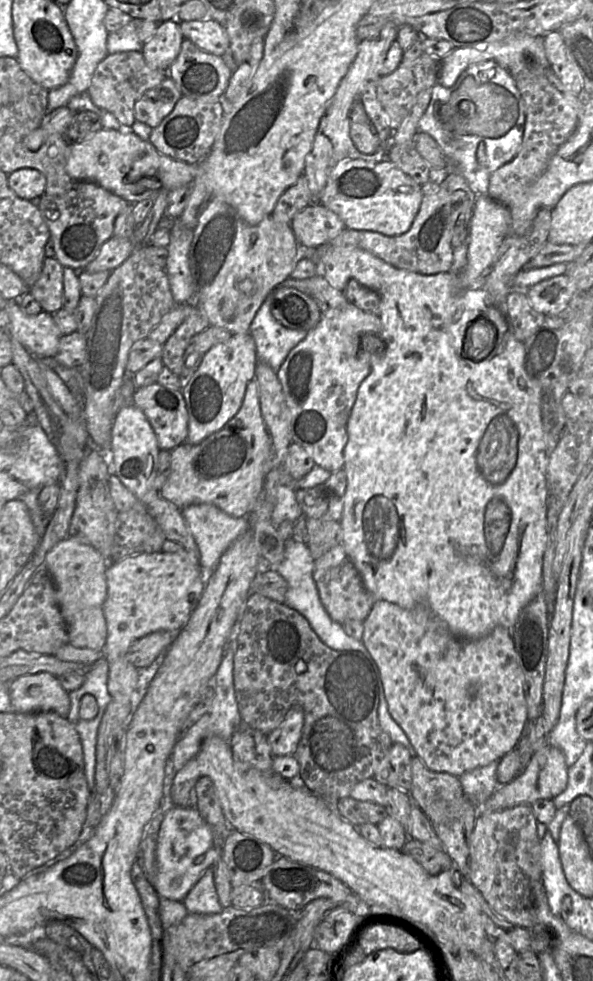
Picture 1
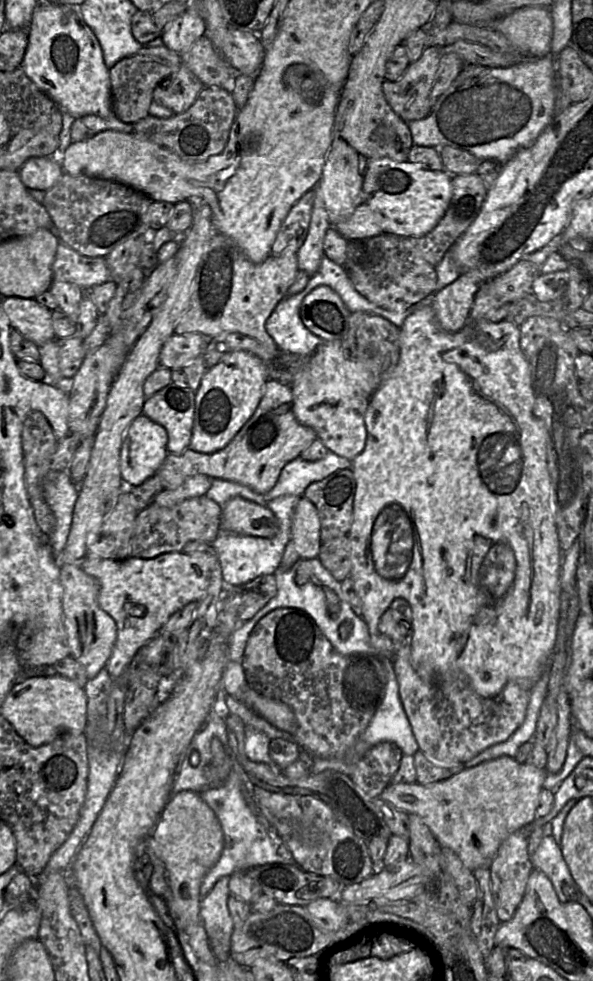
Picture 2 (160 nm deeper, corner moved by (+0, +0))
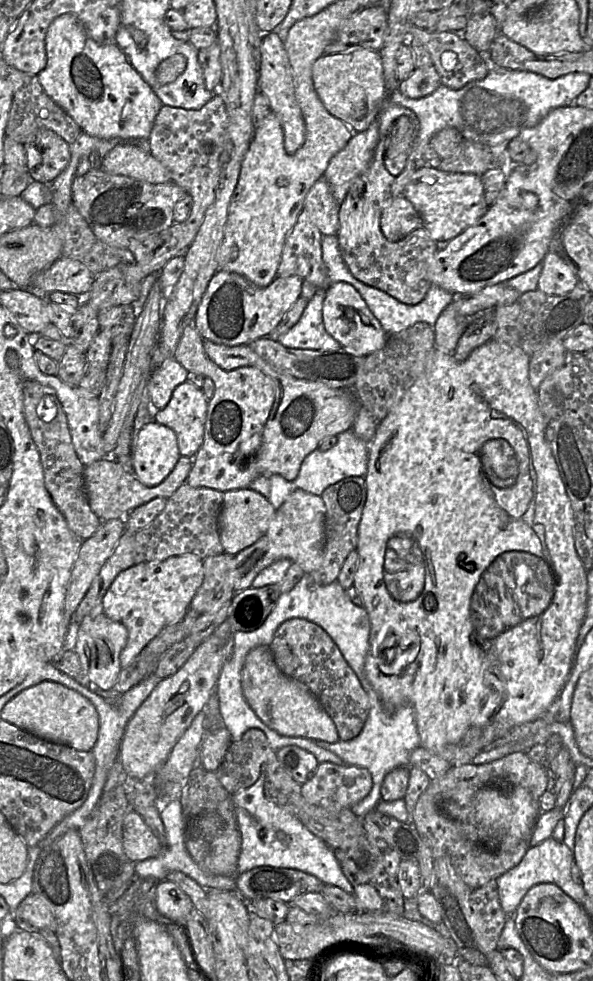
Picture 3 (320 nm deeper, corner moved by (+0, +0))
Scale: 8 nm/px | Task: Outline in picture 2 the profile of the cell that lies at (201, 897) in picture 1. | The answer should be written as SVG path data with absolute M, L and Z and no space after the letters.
M229 877L220 878L200 902L200 919L210 948L219 960L230 958L231 934L234 924L228 909Z

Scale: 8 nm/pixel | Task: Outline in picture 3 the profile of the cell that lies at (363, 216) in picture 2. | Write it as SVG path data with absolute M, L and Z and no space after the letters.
M401 196L383 210L380 228L383 235L391 242L405 238L413 230L423 226L423 221L413 204Z

